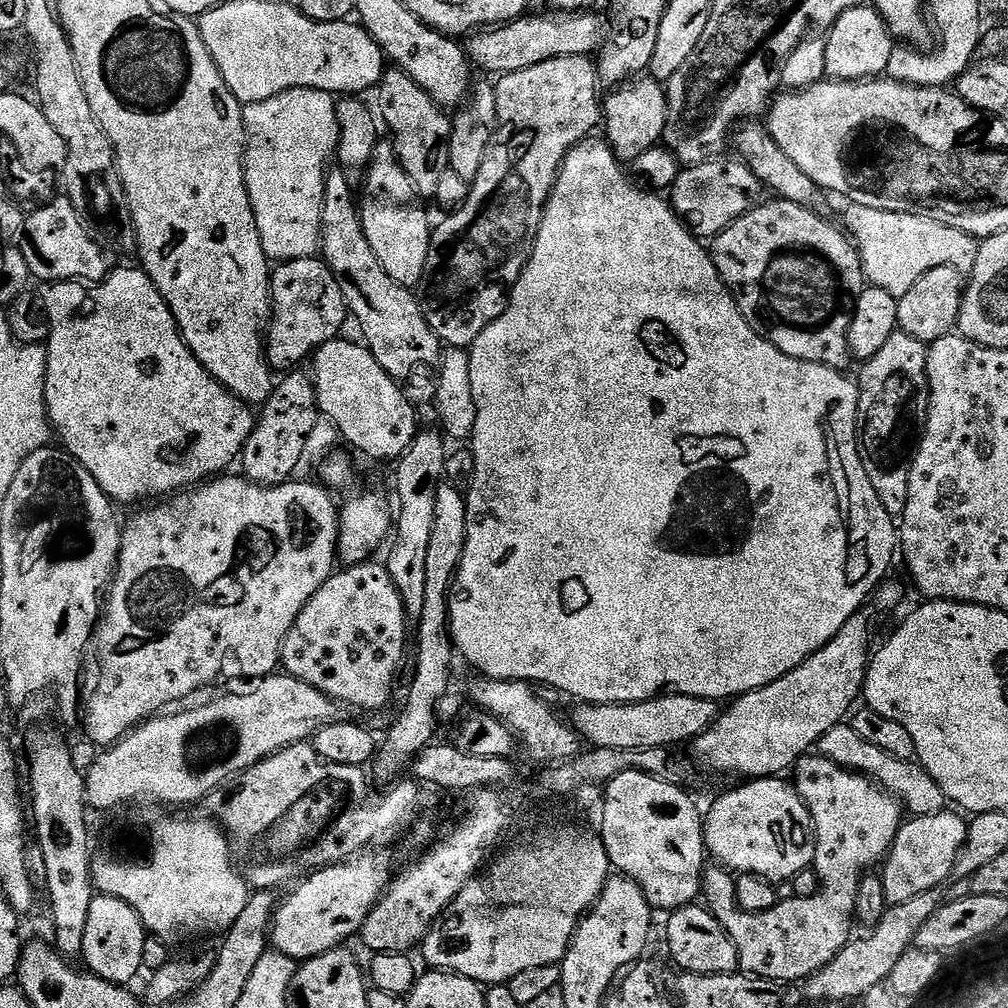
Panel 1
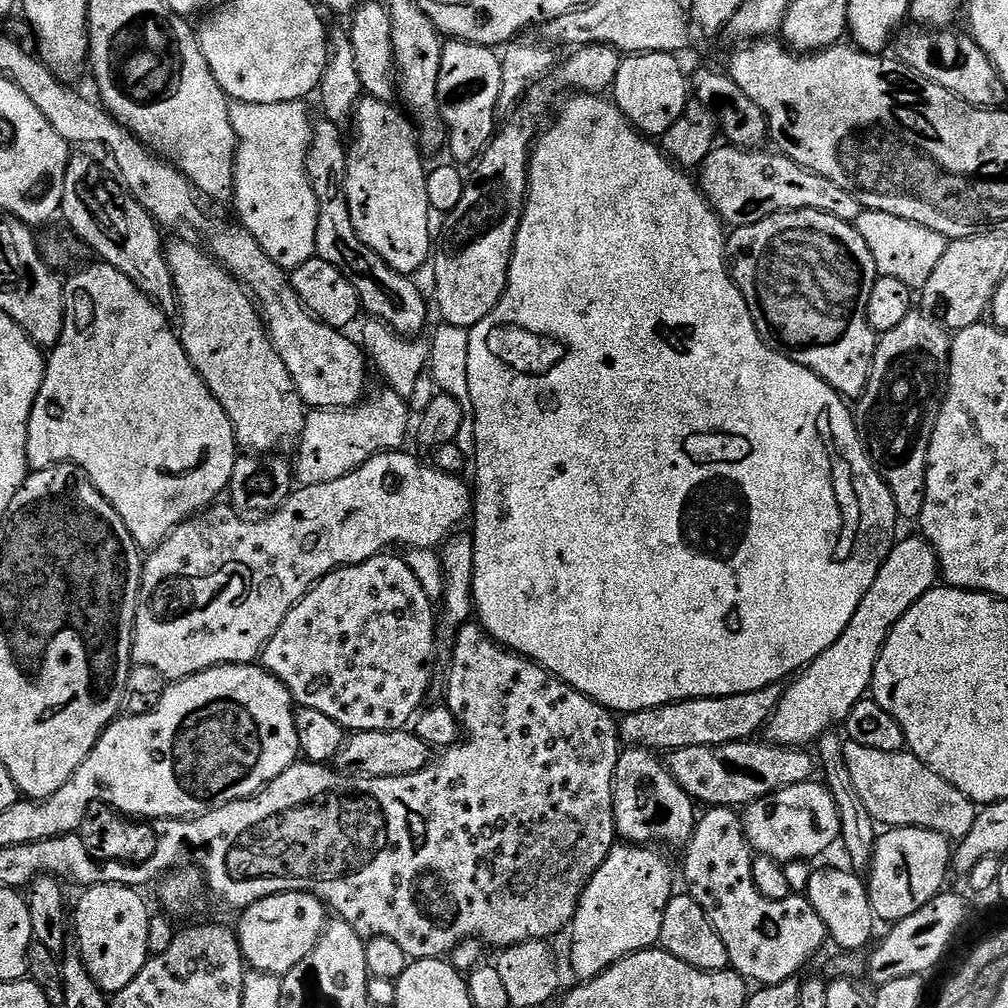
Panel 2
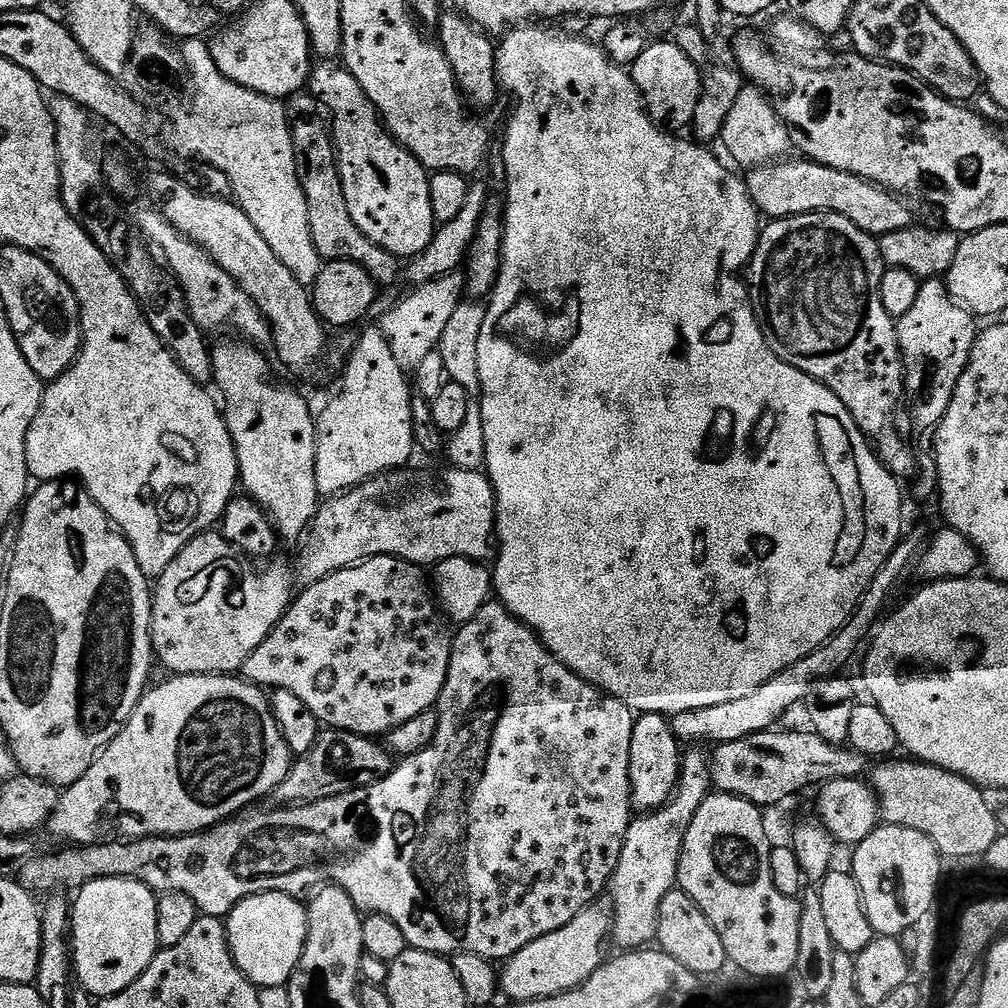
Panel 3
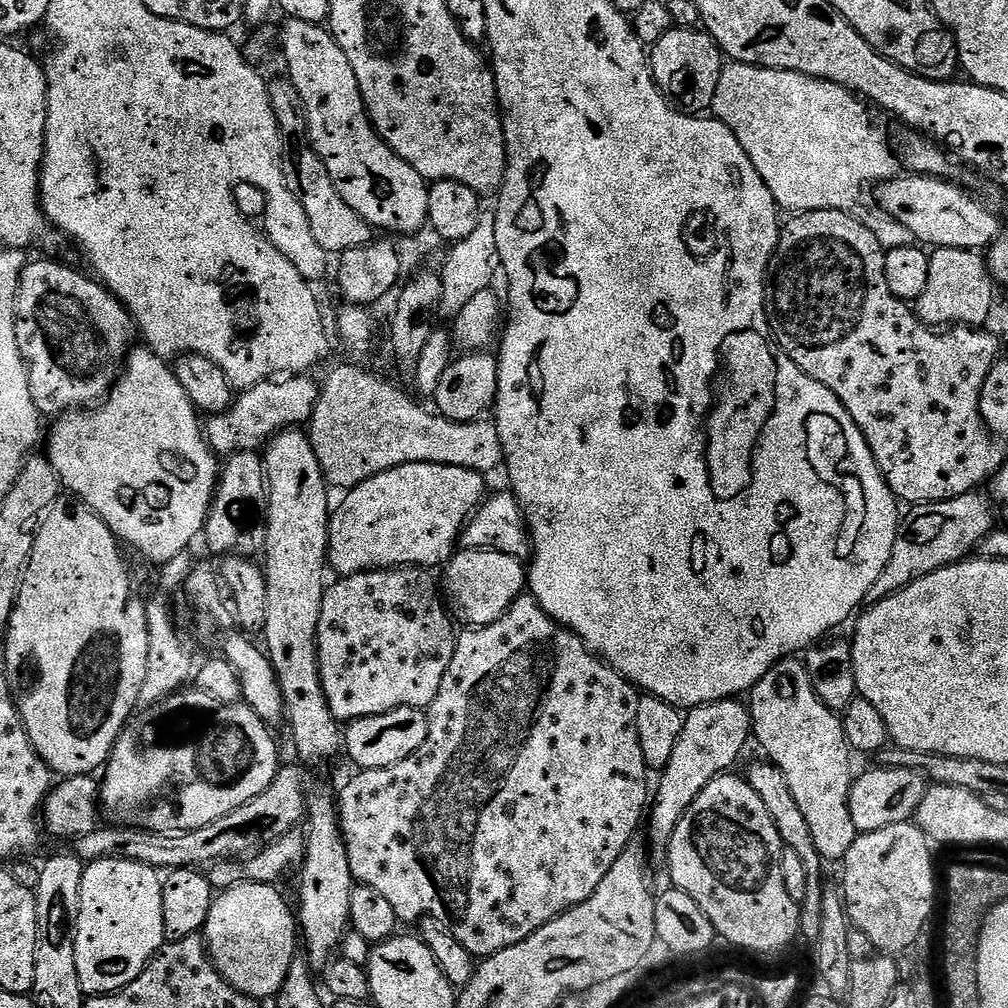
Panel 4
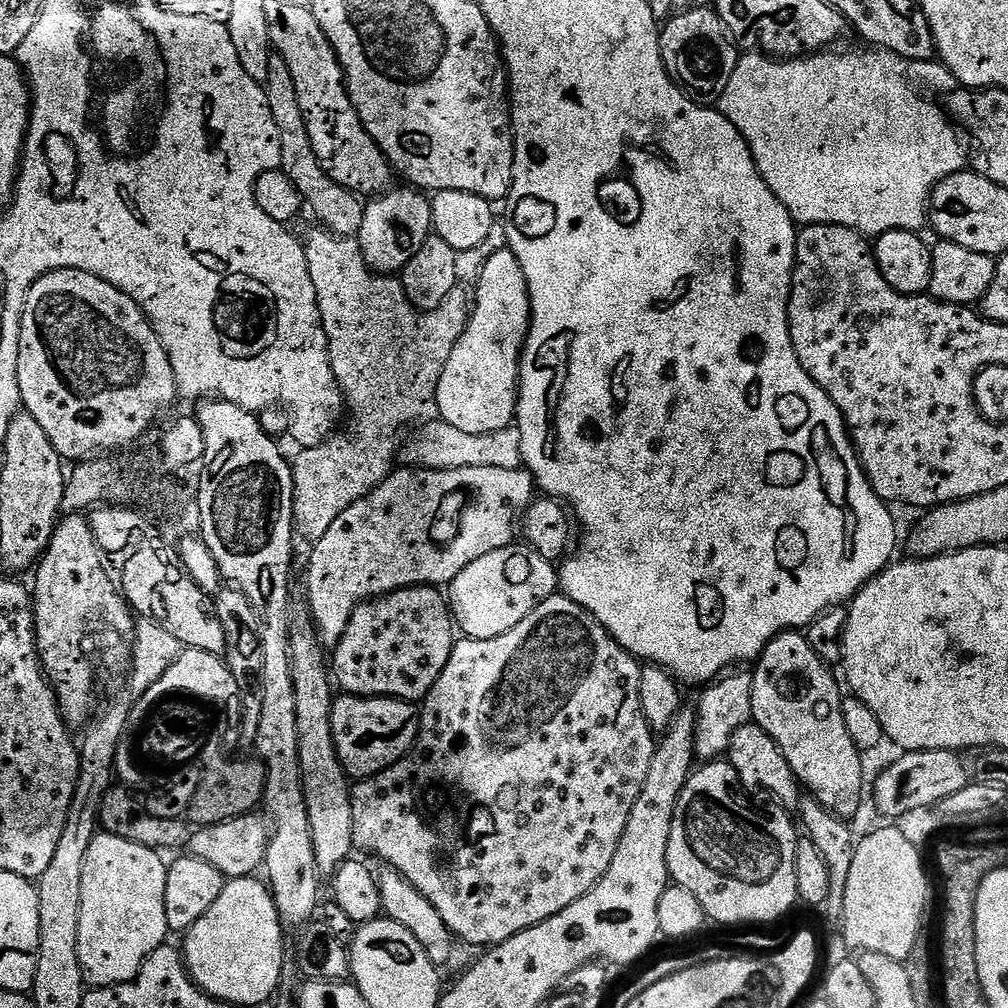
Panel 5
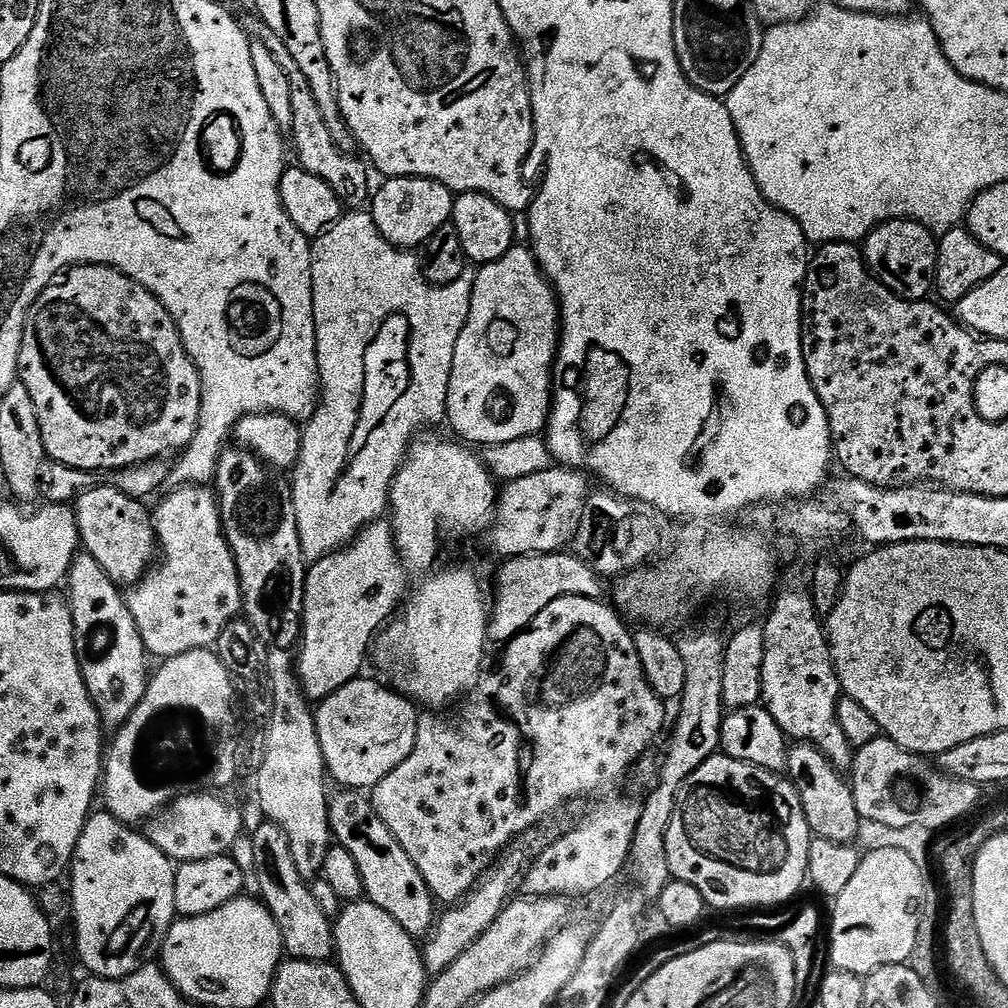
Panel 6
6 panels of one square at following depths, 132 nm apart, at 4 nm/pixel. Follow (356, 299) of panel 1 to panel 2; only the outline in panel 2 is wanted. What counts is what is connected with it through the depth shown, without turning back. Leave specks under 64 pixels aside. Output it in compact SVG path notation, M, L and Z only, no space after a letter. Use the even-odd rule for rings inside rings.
M323 118L317 119L312 126L312 146L308 150L306 180L312 189L314 209L316 208L316 216L314 216L314 222L318 226L316 256L330 262L330 266L337 268L348 279L350 286L354 286L354 290L358 290L361 309L365 313L369 312L367 314L369 317L383 321L399 336L419 337L421 335L419 332L423 330L424 323L428 320L428 304L424 301L419 286L415 284L415 279L412 276L404 276L401 272L391 268L381 256L374 254L374 250L370 250L370 246L366 246L366 242L362 242L362 238L358 238L358 234L354 230L354 222L350 218L350 206L346 194L349 145L346 140L344 144L344 136L340 132L343 132L341 125Z

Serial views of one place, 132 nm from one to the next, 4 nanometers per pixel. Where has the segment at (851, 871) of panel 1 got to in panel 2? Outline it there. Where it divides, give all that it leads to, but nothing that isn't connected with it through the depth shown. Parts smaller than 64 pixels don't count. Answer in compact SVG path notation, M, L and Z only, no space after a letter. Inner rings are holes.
M709 807L708 812L699 817L692 839L686 845L688 853L684 856L684 876L692 880L690 895L702 906L706 918L718 930L718 938L728 951L728 963L739 972L745 980L757 985L767 986L780 984L793 979L808 964L808 959L819 950L828 936L829 925L821 918L820 913L810 906L807 895L793 894L785 900L767 900L758 894L754 886L752 857L754 855L749 843L744 839L744 821L735 816L732 808Z

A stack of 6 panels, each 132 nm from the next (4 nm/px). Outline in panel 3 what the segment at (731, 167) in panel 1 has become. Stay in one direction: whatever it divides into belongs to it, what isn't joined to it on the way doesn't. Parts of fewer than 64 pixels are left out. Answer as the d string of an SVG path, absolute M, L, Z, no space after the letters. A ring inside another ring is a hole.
M780 158L775 162L755 165L749 171L752 173L746 176L750 198L765 217L797 216L807 212L837 212L850 218L850 222L854 222L854 226L858 226L862 231L873 234L903 231L911 225L908 224L912 220L912 212L907 208L909 205L897 193L889 192L878 184L871 184L861 176L818 164L814 160L788 159Z

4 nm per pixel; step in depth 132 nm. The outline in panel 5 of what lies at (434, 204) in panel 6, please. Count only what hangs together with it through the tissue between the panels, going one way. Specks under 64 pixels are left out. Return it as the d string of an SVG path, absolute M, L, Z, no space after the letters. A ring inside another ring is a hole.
M403 186L395 192L390 190L367 201L362 226L360 249L373 272L377 274L400 274L404 267L422 250L429 236L433 235L432 202L423 191L412 186Z

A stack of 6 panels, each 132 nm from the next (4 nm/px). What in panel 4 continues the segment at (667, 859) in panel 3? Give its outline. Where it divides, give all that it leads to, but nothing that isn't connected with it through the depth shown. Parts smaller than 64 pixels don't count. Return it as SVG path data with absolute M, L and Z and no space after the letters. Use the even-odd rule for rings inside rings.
M743 699L715 700L709 704L699 704L685 715L682 734L674 742L674 754L670 762L659 773L660 785L655 785L650 800L650 811L646 816L647 839L653 849L667 849L678 822L690 810L694 798L714 782L714 778L725 775L728 768L740 756L752 736L752 714Z

